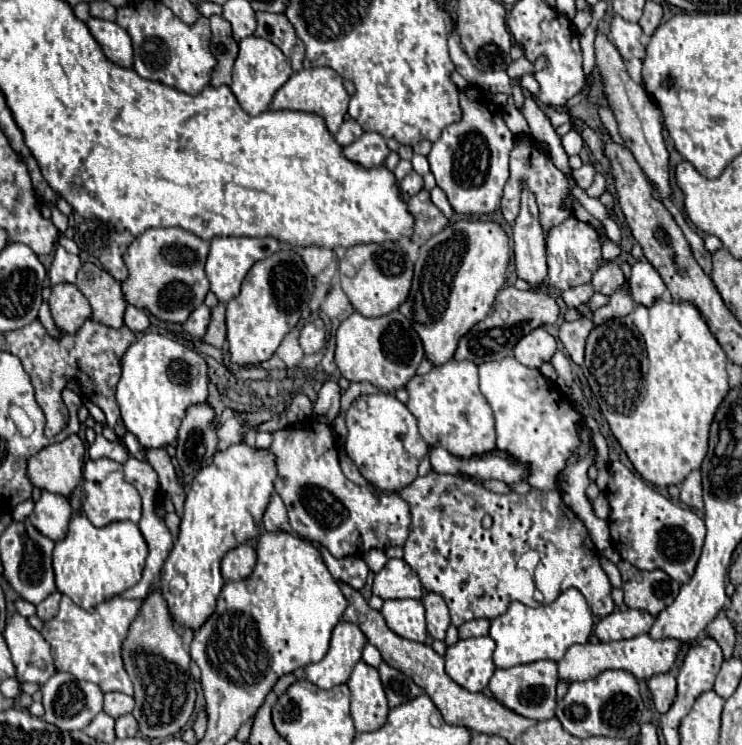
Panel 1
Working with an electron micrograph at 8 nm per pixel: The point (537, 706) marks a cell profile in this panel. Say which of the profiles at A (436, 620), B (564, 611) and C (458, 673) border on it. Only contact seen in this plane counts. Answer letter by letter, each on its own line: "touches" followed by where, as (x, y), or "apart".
A: apart
B: touches (526, 663)
C: touches (490, 679)

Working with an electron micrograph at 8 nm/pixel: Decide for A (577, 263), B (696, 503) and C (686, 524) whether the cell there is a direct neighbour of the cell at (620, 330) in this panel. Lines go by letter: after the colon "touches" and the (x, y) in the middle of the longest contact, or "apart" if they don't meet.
A: apart
B: touches (688, 474)
C: touches (647, 482)

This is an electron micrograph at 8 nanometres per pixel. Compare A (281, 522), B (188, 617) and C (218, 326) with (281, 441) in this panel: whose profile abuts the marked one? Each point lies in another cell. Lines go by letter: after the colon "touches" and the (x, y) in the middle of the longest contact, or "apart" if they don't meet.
A: touches (287, 514)
B: touches (275, 468)
C: apart

